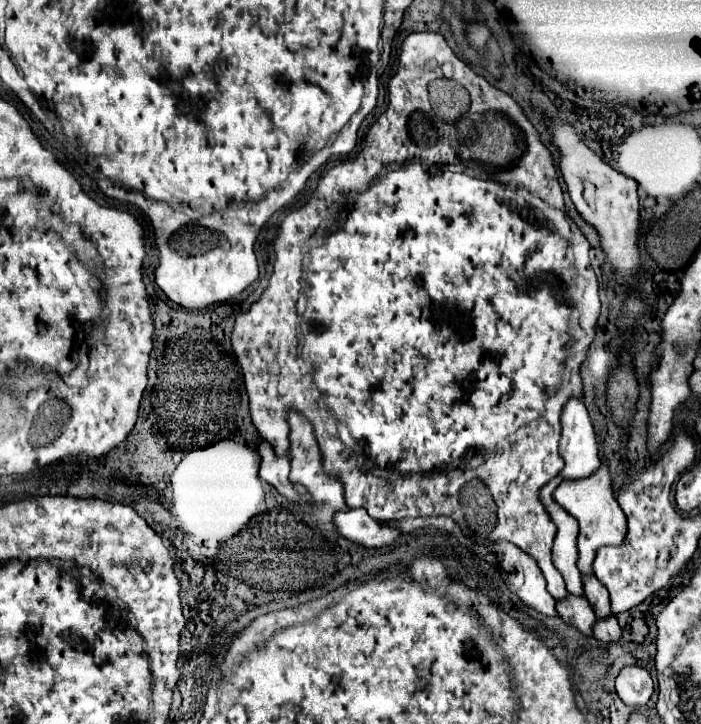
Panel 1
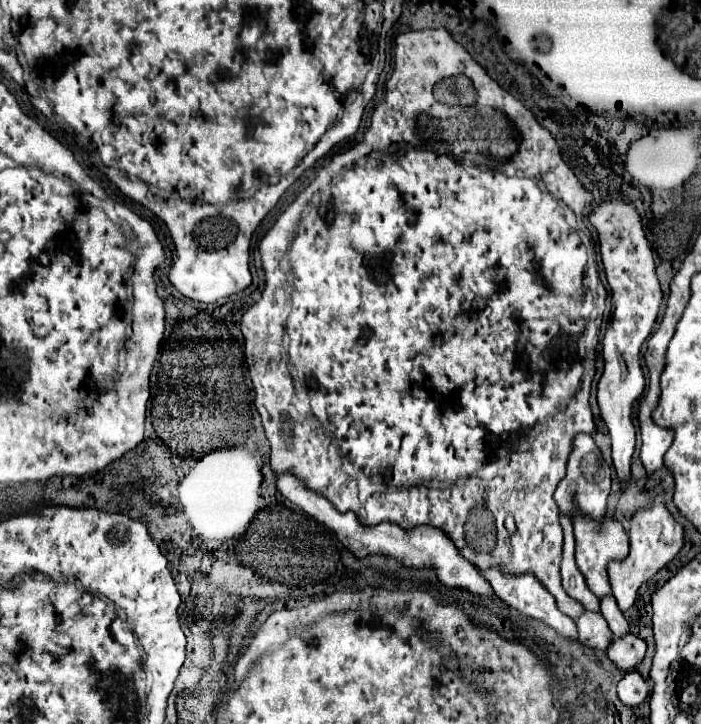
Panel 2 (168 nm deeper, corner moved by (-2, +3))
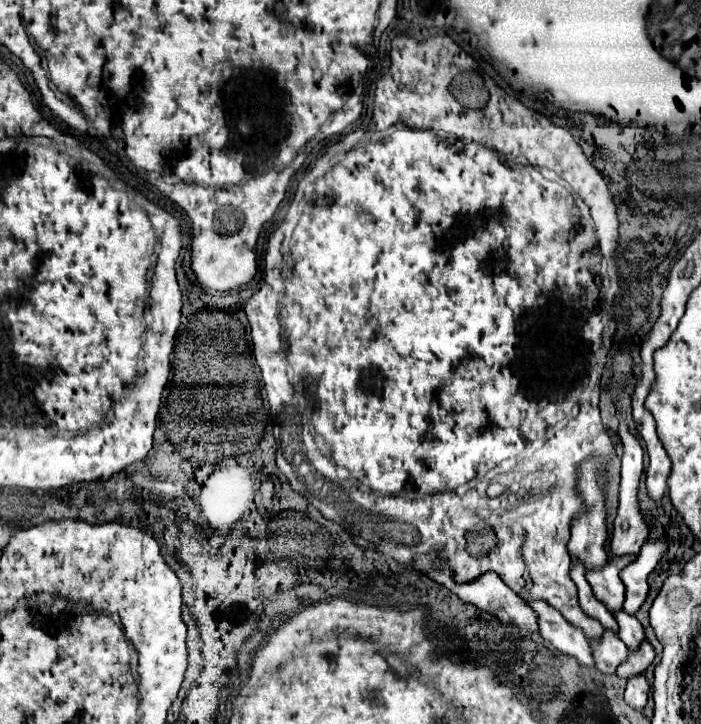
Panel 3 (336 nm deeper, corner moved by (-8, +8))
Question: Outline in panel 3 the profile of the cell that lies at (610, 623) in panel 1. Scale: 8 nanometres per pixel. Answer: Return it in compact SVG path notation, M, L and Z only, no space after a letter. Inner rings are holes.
M650 641L640 643L640 647L638 647L636 651L630 651L628 659L626 659L624 663L620 663L620 667L616 669L616 673L618 673L620 677L626 677L626 679L632 677L632 675L644 673L646 667L654 661L654 655L656 655L656 651L654 651L654 647L650 645Z

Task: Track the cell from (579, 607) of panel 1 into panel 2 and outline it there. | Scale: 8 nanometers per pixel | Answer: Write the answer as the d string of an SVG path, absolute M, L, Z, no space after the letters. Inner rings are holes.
M584 612L578 620L576 620L576 626L578 626L578 634L580 634L580 642L588 648L594 648L594 650L602 650L606 652L608 646L612 644L612 632L606 624L606 620L596 614L596 612Z

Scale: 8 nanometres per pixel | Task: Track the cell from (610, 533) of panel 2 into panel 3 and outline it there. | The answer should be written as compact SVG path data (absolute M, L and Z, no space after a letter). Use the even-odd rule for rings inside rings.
M622 555L620 559L608 559L610 563L606 563L604 567L600 567L600 571L588 571L586 579L596 595L596 599L600 599L612 613L616 609L622 607L624 603L624 583L620 581L618 573L636 559L636 555Z

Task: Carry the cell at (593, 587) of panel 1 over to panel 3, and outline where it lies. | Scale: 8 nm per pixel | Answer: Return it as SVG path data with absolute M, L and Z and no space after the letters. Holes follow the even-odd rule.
M624 609L616 611L614 613L618 625L620 625L620 631L618 631L618 637L626 643L628 649L636 649L646 637L644 637L644 629L640 625L640 621L632 615L628 615Z

